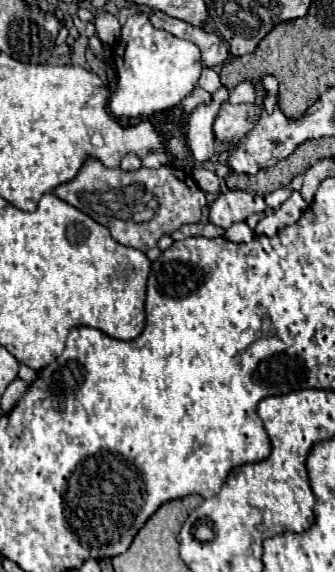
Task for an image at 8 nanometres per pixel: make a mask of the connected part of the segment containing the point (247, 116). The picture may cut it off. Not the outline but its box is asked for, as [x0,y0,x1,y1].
[214,87,262,143]

